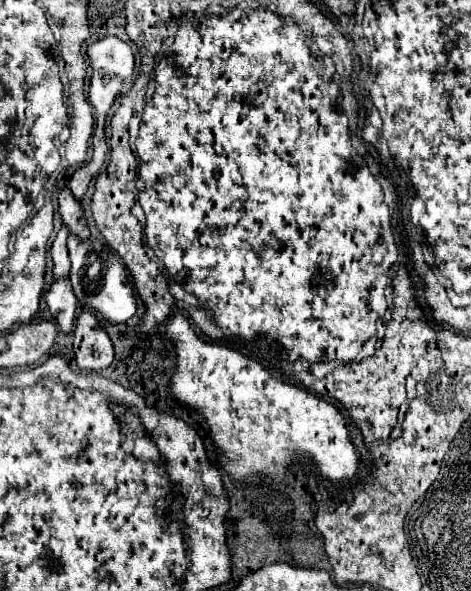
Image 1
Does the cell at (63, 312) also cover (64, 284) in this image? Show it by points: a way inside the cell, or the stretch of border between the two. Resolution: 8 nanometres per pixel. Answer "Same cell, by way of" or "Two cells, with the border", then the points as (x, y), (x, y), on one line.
Same cell, by way of (68, 314)

